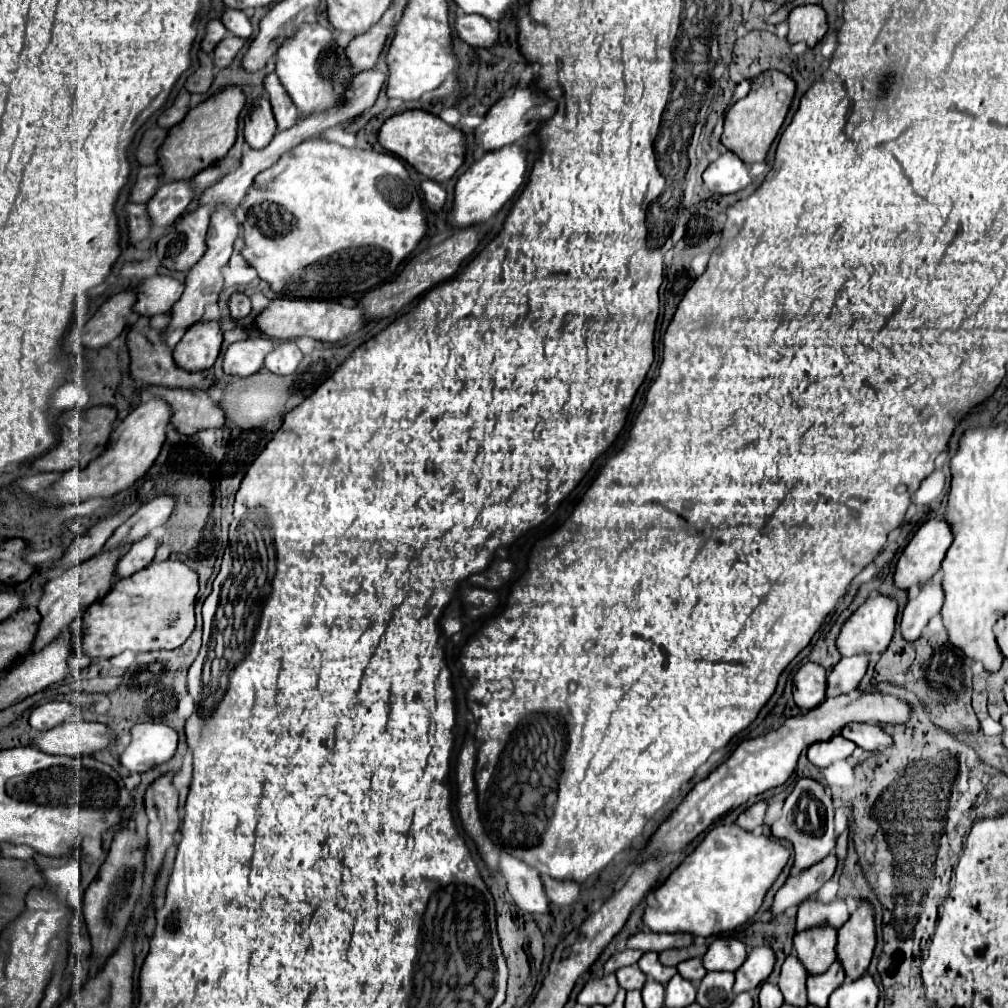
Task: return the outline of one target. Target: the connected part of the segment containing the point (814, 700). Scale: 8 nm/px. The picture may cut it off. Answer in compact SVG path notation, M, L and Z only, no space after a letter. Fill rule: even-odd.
M805 663L793 677L793 699L797 707L813 709L825 699L827 673L817 663Z

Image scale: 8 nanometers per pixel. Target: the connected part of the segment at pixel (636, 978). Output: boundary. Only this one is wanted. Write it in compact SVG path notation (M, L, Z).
M633 965L633 967L623 967L623 969L619 969L617 973L617 979L619 979L619 985L623 987L623 989L627 989L627 991L631 991L631 989L643 989L643 985L647 983L647 977L641 973L641 969L637 967L637 965Z

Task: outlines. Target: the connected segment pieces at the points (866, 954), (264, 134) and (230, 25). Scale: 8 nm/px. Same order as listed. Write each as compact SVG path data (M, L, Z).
M863 901L849 921L837 931L837 961L845 969L847 981L863 977L875 947L875 919L873 907Z
M265 97L253 99L253 109L251 109L251 115L245 119L245 129L243 129L245 141L249 143L249 147L253 149L265 147L273 139L275 131L277 131L277 125L271 111L271 103Z
M225 9L221 21L223 21L225 29L227 29L229 33L233 33L235 37L247 39L247 37L251 35L251 31L253 31L249 19L243 15L243 11L237 11L237 9Z

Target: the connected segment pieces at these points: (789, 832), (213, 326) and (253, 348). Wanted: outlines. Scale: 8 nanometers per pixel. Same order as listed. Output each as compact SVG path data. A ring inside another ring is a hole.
M799 779L793 793L785 799L781 819L771 825L771 833L775 839L785 839L793 845L793 869L803 871L825 859L835 849L833 805L829 793L813 779Z
M217 321L195 323L173 349L173 361L187 371L207 371L213 367L223 343Z
M249 337L227 347L223 355L223 373L227 375L253 375L263 367L265 355L273 349L273 341L267 337Z

